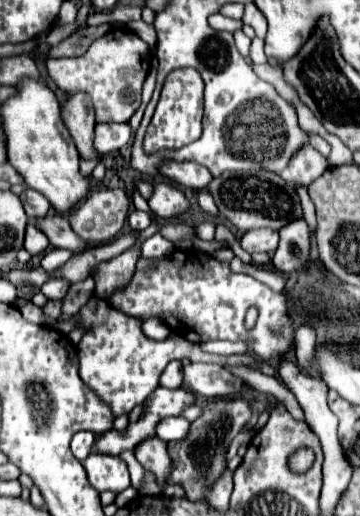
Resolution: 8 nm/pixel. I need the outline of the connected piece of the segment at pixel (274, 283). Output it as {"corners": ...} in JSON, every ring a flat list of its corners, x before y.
{"corners":[[234,257,231,260,230,267,234,272,250,275,255,279,266,283,273,291,282,292,285,288,285,279,279,273,263,270,252,263,242,263,237,257]]}

